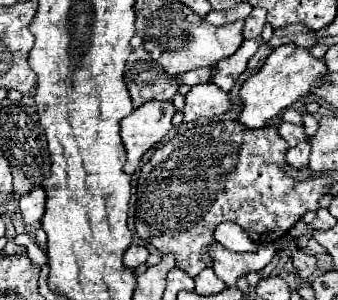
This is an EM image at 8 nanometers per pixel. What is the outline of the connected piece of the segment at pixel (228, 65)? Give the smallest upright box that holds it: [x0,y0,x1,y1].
[215,39,261,91]

